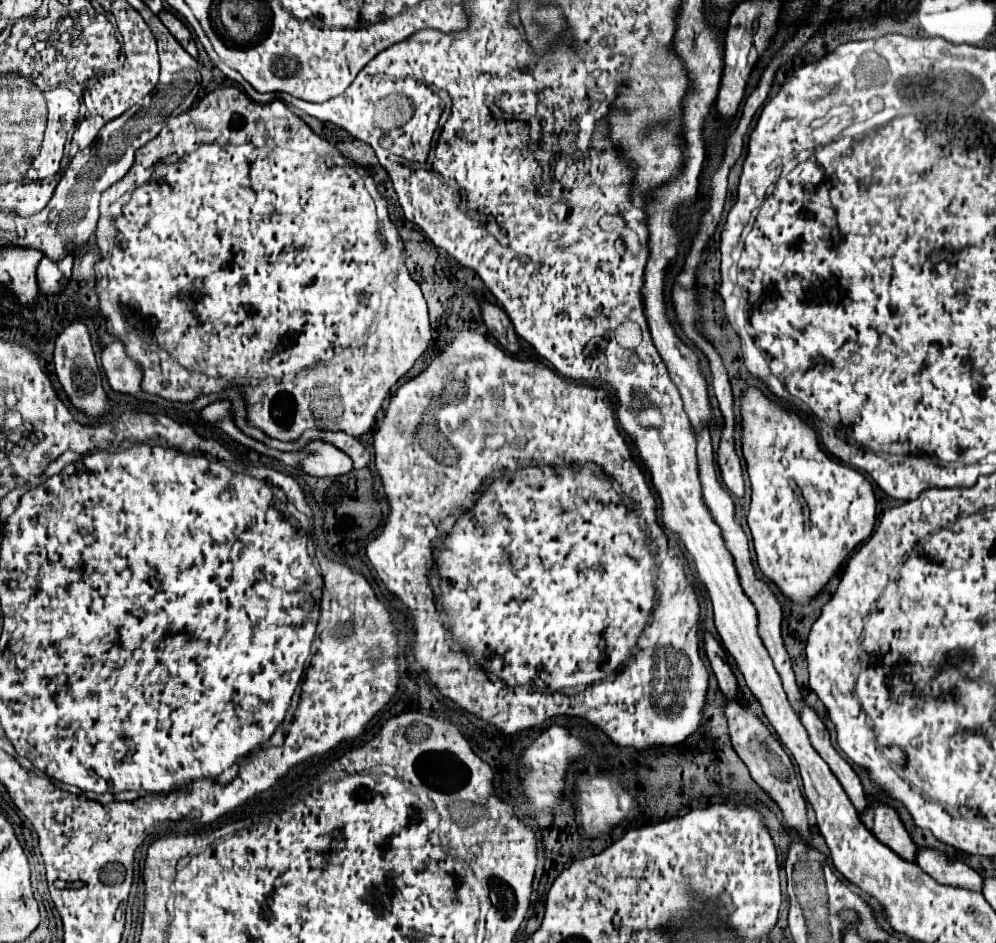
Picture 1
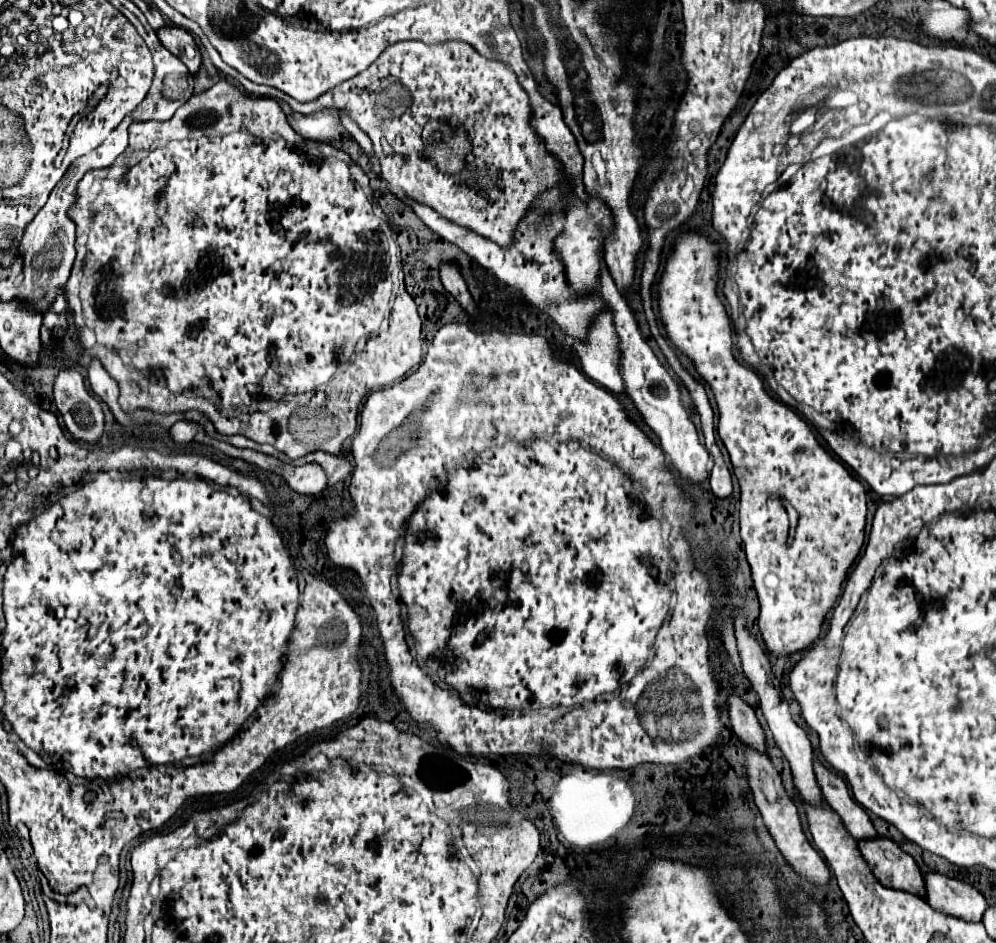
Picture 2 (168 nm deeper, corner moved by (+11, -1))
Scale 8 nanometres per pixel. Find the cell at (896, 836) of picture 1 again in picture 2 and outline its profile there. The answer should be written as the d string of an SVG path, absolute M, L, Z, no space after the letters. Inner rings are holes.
M874 837L874 839L860 839L858 847L868 859L872 873L884 883L886 887L898 887L902 891L912 891L924 897L924 881L916 861L906 855L898 843L888 837Z

